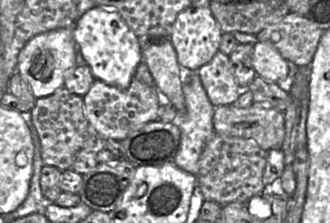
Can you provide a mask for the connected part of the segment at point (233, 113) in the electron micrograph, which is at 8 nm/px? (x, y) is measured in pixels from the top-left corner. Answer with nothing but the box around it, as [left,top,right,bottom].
[213,103,285,151]

